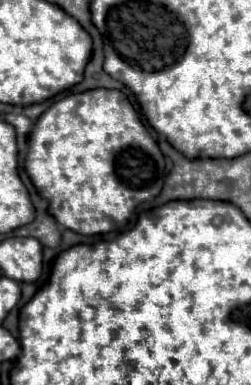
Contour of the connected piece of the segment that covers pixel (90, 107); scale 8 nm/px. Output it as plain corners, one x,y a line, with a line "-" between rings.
95,88
65,96
39,116
29,138
25,172
39,194
49,202
49,214
61,226
77,234
93,236
115,230
119,224
129,220
135,206
159,194
165,178
165,158
127,96
121,90

